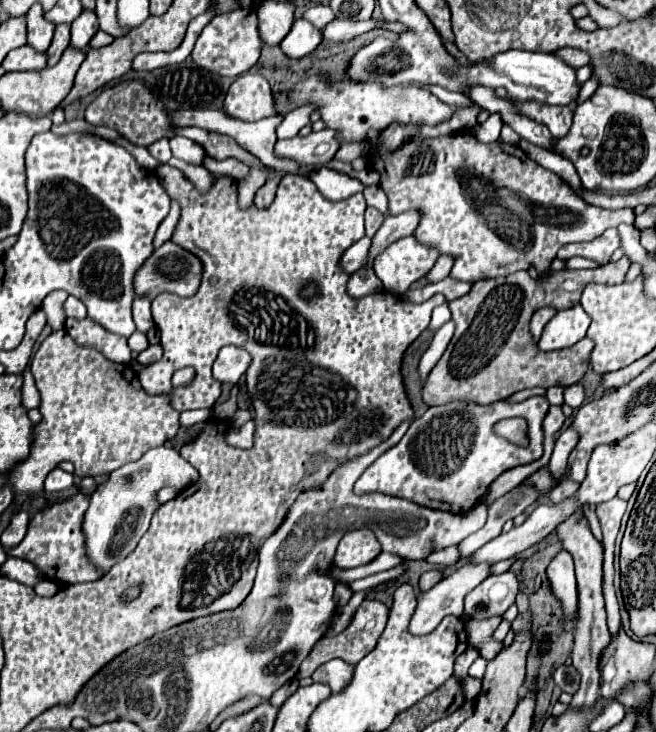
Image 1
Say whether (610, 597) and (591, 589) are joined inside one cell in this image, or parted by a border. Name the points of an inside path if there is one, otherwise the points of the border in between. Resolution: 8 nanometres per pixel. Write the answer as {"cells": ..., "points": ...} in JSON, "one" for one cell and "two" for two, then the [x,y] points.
{"cells":"two","points":[[603,544],[604,562],[602,591],[604,594],[604,600],[606,602],[607,624],[610,635]]}

